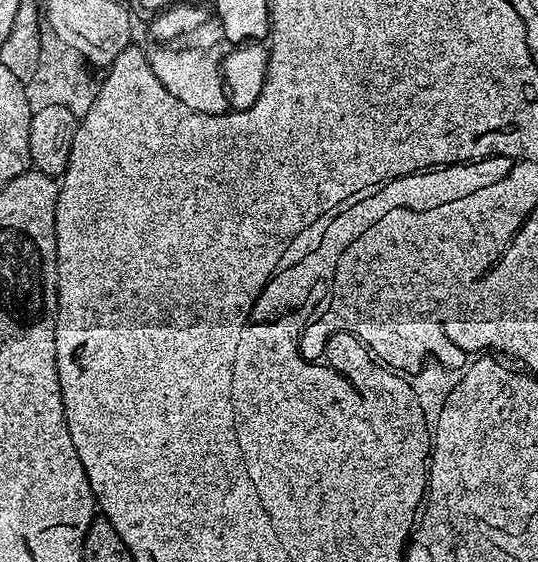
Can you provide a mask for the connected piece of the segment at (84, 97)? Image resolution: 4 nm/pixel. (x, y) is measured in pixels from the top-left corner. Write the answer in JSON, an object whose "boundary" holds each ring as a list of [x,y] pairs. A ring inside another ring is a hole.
{"boundary":[[[43,28],[37,31],[37,67],[28,78],[22,79],[22,87],[26,91],[26,99],[34,107],[53,105],[66,107],[77,119],[84,117],[86,111],[96,98],[97,82],[92,82],[90,66],[74,47],[62,43],[58,38],[49,35]]]}

